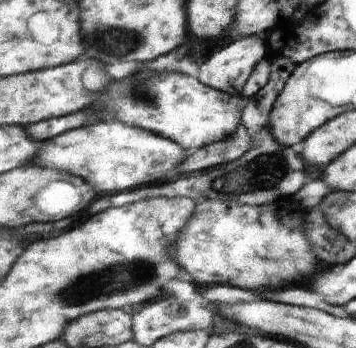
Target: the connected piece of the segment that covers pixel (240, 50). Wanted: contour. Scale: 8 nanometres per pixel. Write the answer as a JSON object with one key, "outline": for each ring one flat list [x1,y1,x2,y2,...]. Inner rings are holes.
{"outline":[[256,35,233,40,203,62,197,79,214,90,242,97,245,84,267,52,265,40]]}

